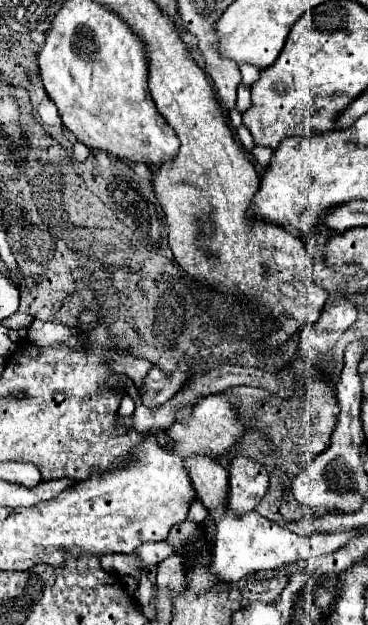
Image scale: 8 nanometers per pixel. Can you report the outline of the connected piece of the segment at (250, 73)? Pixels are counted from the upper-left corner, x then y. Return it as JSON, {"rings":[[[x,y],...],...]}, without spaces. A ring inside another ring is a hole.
{"rings":[[[240,63],[238,67],[240,67],[240,73],[242,73],[242,83],[244,83],[246,87],[250,87],[252,83],[258,81],[260,71],[258,71],[254,65],[244,65],[244,63]]]}

